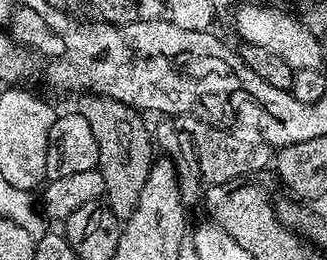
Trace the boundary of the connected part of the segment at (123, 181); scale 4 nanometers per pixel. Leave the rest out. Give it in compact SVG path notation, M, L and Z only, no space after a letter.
M87 92L80 98L83 99L77 106L77 112L85 116L85 120L89 120L89 128L93 128L93 136L97 136L97 168L103 174L106 205L110 206L120 220L126 220L141 200L141 188L145 188L145 180L153 165L151 138L147 135L147 126L134 109L107 94Z

